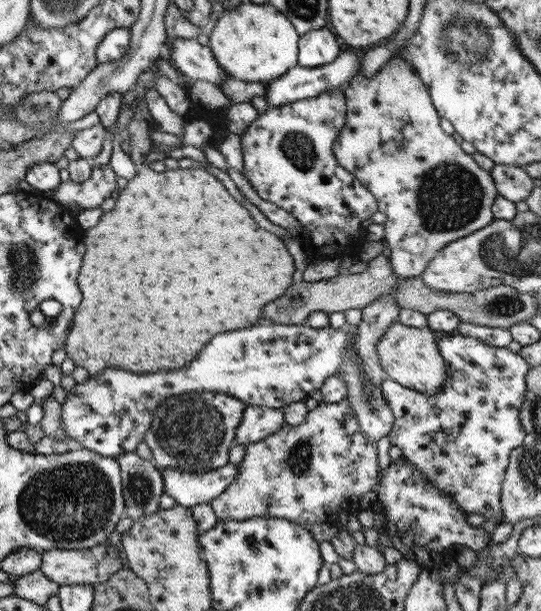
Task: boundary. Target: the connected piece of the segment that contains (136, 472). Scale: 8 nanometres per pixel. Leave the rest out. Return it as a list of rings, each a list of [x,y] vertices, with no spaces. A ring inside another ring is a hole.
[[[135,451],[117,455],[114,460],[120,469],[123,515],[135,521],[159,510],[157,505],[163,493],[163,480],[152,461],[139,458]]]

